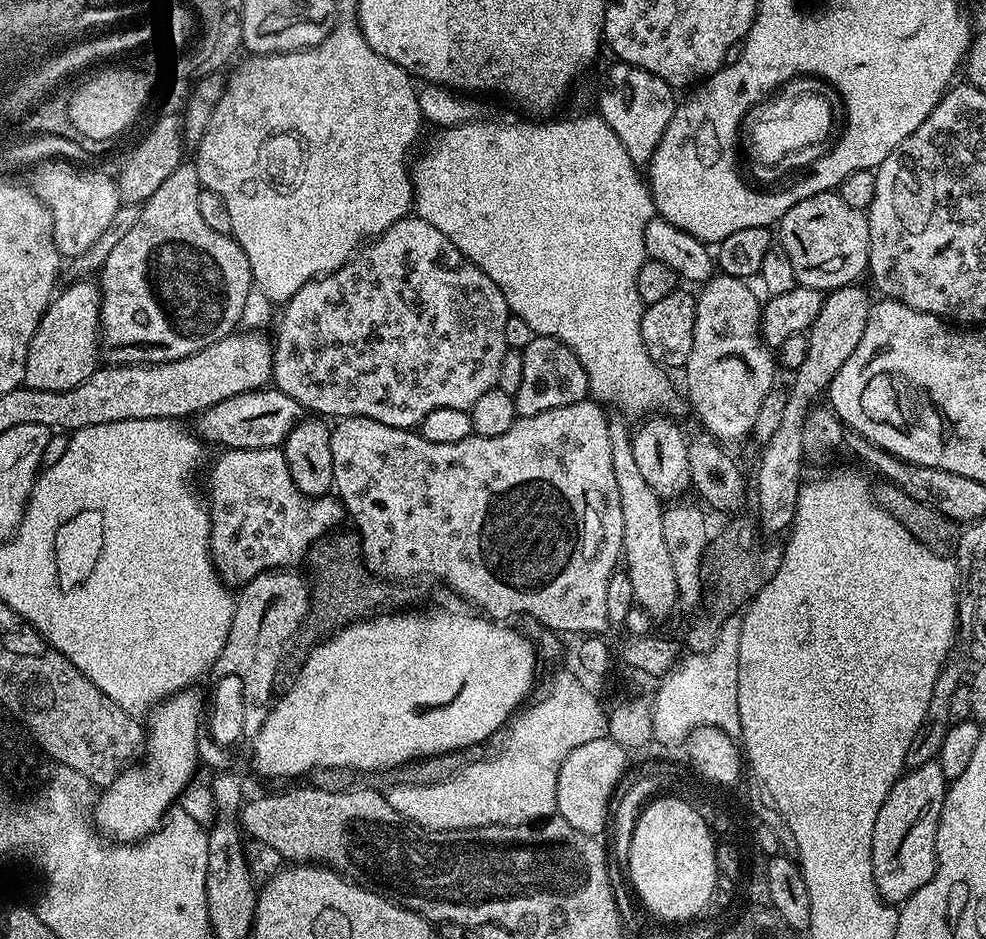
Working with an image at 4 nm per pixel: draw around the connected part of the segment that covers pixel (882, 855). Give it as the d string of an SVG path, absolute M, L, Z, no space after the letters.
M933 762L908 768L886 794L886 802L878 810L878 822L874 822L872 839L872 870L881 900L893 906L903 905L935 874L936 831L948 786L939 763Z

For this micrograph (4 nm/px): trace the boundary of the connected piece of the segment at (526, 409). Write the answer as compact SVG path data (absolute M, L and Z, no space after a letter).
M533 335L522 351L522 386L515 394L517 417L558 410L558 406L570 406L589 395L586 370L570 346L549 336Z

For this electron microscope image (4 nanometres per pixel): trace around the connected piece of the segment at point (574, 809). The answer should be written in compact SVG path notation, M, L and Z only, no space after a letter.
M607 735L594 742L586 742L574 750L562 762L562 770L558 770L558 794L556 795L556 811L559 819L570 822L574 830L582 830L582 834L599 837L609 827L609 805L613 792L625 779L624 767L628 764L625 745L609 739Z

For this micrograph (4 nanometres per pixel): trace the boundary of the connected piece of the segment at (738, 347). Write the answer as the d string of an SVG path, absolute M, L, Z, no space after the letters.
M723 274L713 275L711 279L705 281L699 289L696 296L696 314L694 316L694 346L690 346L690 358L684 363L682 375L684 375L684 384L688 387L688 400L692 403L692 408L696 411L698 419L704 423L703 431L707 435L715 438L717 441L724 440L740 440L743 436L747 437L752 431L754 422L758 418L758 409L762 407L762 398L766 398L766 394L770 394L770 390L777 383L776 372L778 373L778 364L774 359L773 353L770 351L764 339L760 337L760 310L762 307L761 297L756 297L752 293L751 283L747 279L738 277L730 277Z

